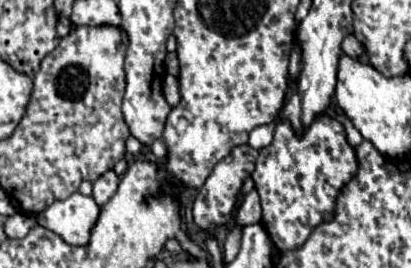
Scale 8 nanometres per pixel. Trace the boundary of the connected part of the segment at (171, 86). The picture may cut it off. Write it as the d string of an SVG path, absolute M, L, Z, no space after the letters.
M167 75L165 81L163 81L163 95L167 97L167 103L171 107L179 105L181 101L181 93L179 93L179 79L173 77L173 75Z

